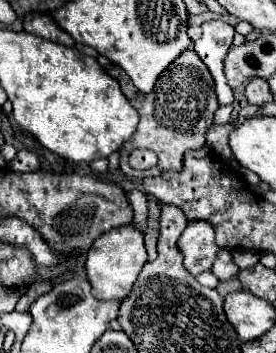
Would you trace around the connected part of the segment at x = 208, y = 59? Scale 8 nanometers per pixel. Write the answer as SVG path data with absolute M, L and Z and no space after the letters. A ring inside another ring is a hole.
M210 20L202 24L202 36L194 40L194 52L202 58L216 82L216 94L220 104L230 104L234 100L230 86L226 86L222 60L226 50L232 46L234 28L222 20Z

